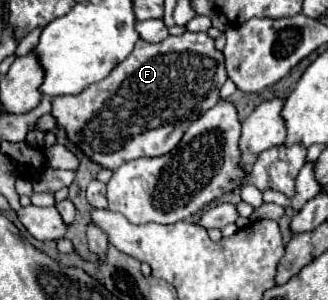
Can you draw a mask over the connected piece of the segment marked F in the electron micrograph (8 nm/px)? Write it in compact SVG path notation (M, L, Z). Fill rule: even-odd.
M185 32L181 36L167 36L159 44L139 40L133 52L95 86L87 86L83 94L53 98L53 110L57 124L67 130L67 136L103 168L117 170L123 162L143 156L163 156L173 150L189 124L197 120L205 110L219 102L219 90L227 80L223 52L215 48L215 40L207 32Z

